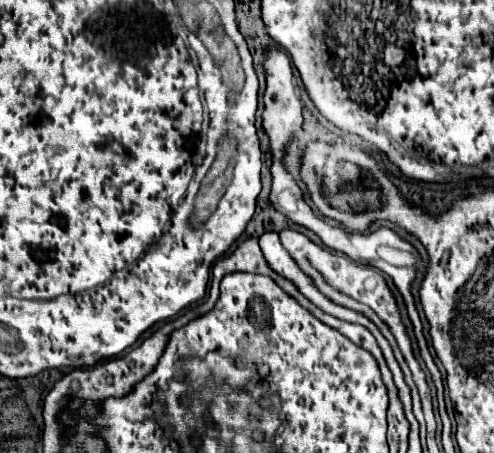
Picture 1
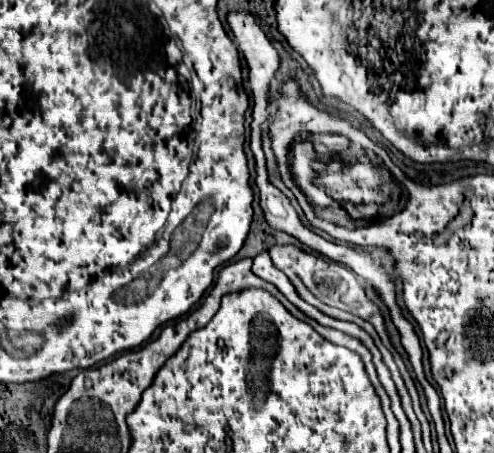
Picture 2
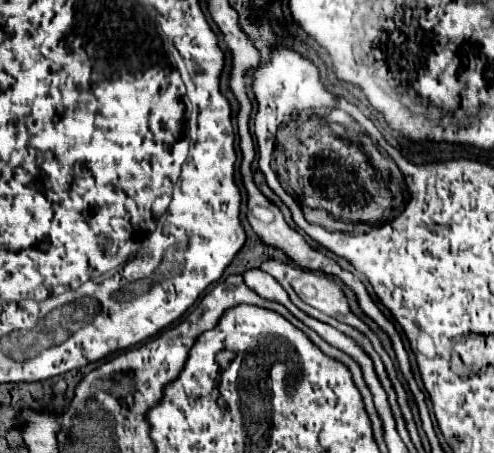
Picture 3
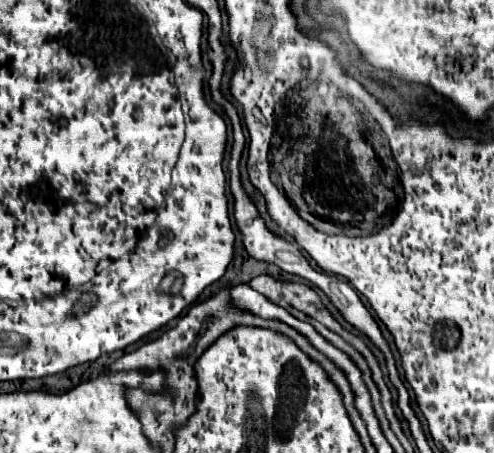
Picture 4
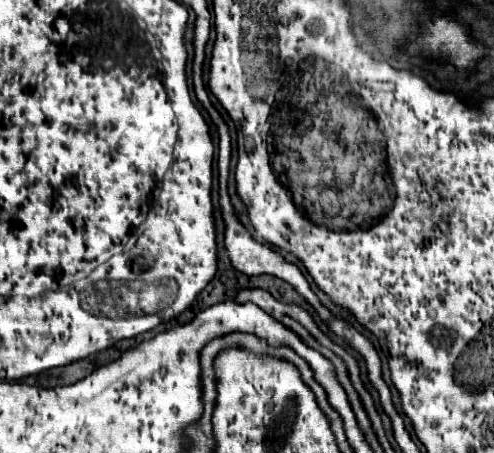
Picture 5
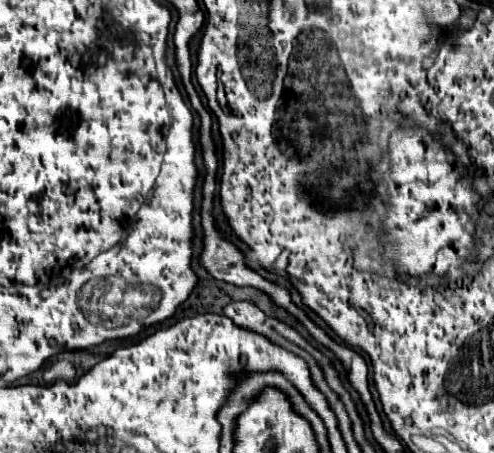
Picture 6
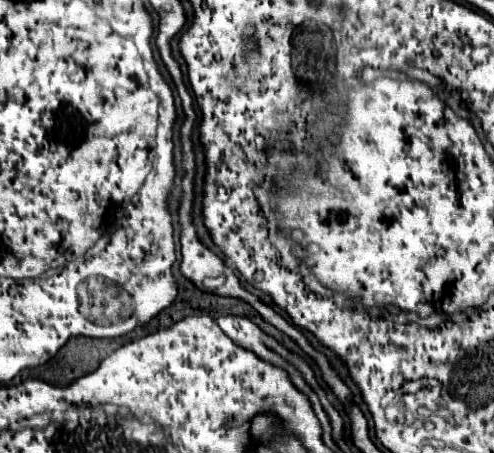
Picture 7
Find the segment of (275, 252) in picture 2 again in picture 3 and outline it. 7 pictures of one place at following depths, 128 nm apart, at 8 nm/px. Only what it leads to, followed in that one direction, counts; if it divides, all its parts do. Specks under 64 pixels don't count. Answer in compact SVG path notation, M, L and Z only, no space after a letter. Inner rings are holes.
M268 260L268 262L264 262L262 264L262 270L266 272L266 274L270 274L272 278L280 278L280 286L288 292L288 296L290 296L290 300L302 310L302 312L308 312L308 316L312 316L312 318L316 318L316 320L320 320L320 322L326 322L326 324L330 324L332 328L336 328L336 330L340 330L340 332L352 332L352 328L356 328L356 330L360 330L370 342L372 342L372 346L374 346L374 350L378 352L378 356L382 358L382 362L384 362L384 368L386 368L386 372L388 372L388 364L392 362L390 358L388 358L388 354L384 352L384 348L382 348L382 344L380 344L380 340L378 340L378 336L358 318L358 316L354 316L350 310L348 310L348 300L346 300L346 296L344 296L344 292L342 292L342 284L336 280L336 278L328 278L328 276L324 276L324 274L320 274L320 272L308 272L308 270L302 270L302 268L296 268L294 264L282 264L282 262L276 262L276 260ZM284 280L284 282L282 282ZM290 282L290 284L288 284ZM294 288L294 290L292 290ZM298 296L300 298L298 298ZM306 302L306 304L304 304ZM310 306L314 306L314 308L310 308ZM320 310L320 312L318 312ZM324 312L324 314L322 314ZM328 314L328 316L326 316ZM332 316L332 318L330 318ZM336 318L336 320L334 320ZM340 320L340 322L338 322ZM344 322L344 324L342 324ZM348 324L348 326L346 326ZM352 326L352 328L350 328Z

